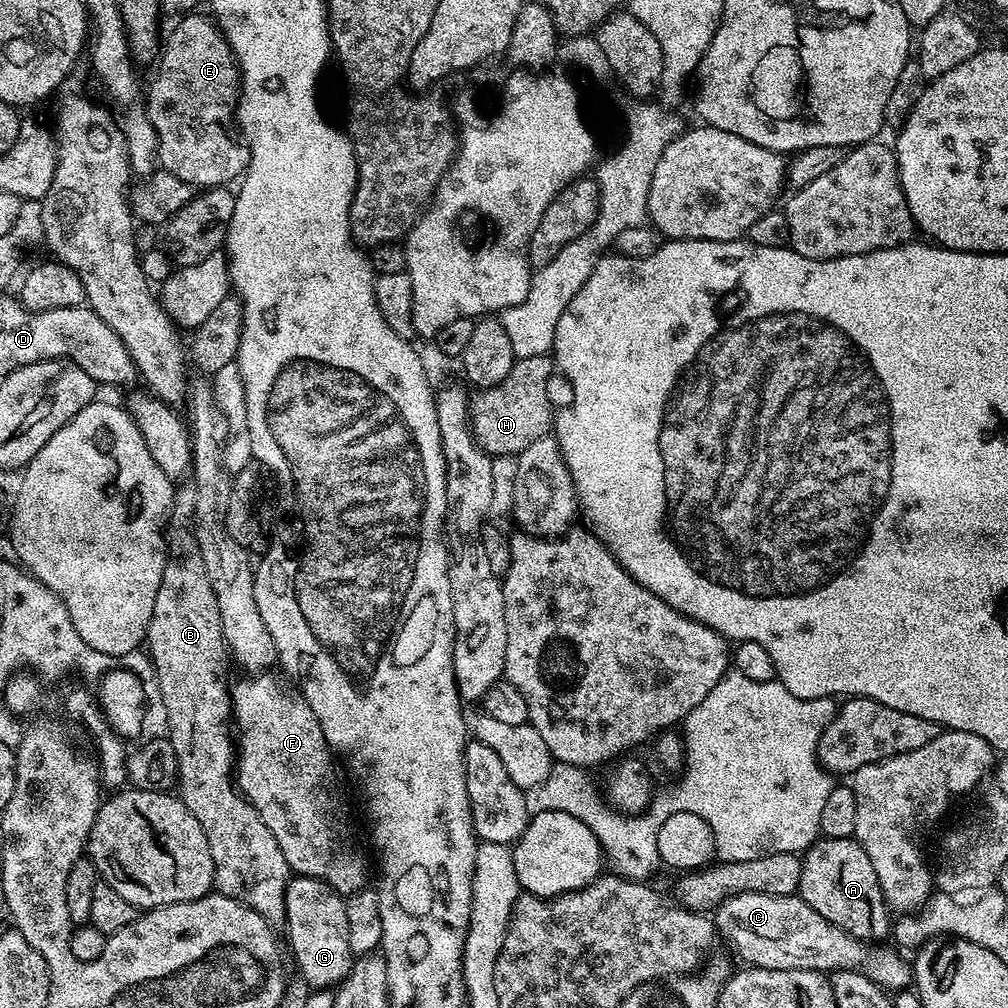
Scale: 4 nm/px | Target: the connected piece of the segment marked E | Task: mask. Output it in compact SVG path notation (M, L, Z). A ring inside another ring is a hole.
M200 14L181 15L176 29L169 36L167 33L158 53L156 77L146 88L146 103L158 138L159 167L180 178L184 184L201 184L199 187L207 190L231 185L232 179L243 177L248 166L248 145L238 135L238 124L234 119L240 82L236 58L219 27L207 15L196 15Z

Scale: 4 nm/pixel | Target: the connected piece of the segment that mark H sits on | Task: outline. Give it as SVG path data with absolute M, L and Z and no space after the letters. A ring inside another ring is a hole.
M547 355L517 359L510 374L498 386L473 391L470 396L470 427L476 444L493 458L519 457L553 427L554 407L548 401L548 379L554 364Z

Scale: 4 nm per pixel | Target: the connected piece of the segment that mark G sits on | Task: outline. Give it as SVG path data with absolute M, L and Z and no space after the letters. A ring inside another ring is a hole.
M296 876L289 879L284 899L284 919L288 928L288 940L296 955L299 975L309 989L335 989L344 979L354 963L354 953L350 950L350 926L346 922L348 909L345 897L330 887L325 881L312 876Z

